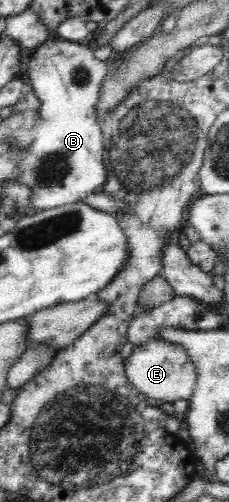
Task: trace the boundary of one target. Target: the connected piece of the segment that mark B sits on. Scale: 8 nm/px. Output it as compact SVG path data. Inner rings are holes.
M51 36L41 46L35 48L28 67L30 78L37 99L39 99L39 120L33 128L35 138L33 142L21 150L21 160L17 164L17 182L31 189L29 201L35 212L57 208L64 204L73 204L83 200L85 195L101 188L107 180L105 171L105 147L100 129L100 121L96 116L95 103L101 82L105 80L108 62L101 61L93 55L94 47L90 42L67 42Z

